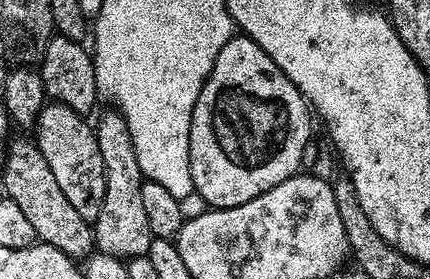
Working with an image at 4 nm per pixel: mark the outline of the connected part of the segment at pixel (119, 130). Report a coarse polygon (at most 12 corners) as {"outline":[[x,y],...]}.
{"outline":[[120,111],[96,124],[106,198],[94,221],[99,251],[127,262],[154,237],[145,178]]}

